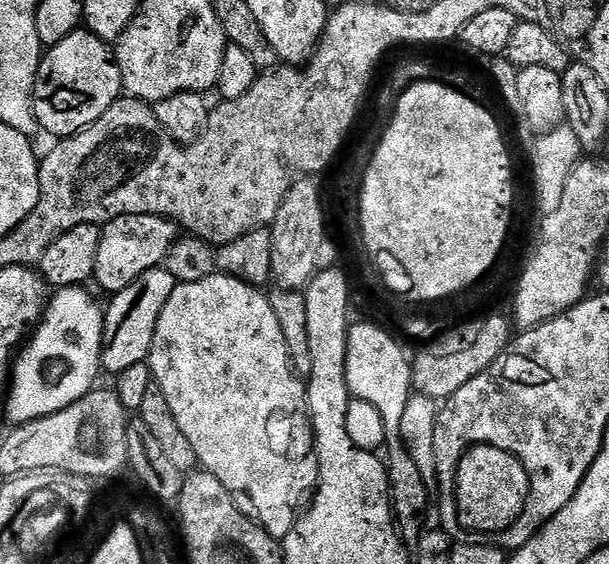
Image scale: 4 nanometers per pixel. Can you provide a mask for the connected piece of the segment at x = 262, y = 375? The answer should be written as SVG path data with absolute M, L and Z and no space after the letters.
M221 274L187 284L175 283L172 298L168 298L168 302L164 302L164 310L160 310L148 363L153 383L157 391L164 394L168 410L172 410L172 418L176 418L176 426L180 426L180 430L184 430L184 438L192 442L192 450L196 450L199 465L205 471L211 472L225 486L245 516L250 517L276 542L285 540L286 535L293 530L300 519L300 508L297 508L297 504L302 499L305 501L315 491L318 482L318 456L314 452L314 432L310 428L310 414L306 411L306 386L294 374L294 368L290 364L288 344L284 342L284 334L280 334L280 322L276 322L276 314L272 311L269 295L261 287L245 284L243 280Z

